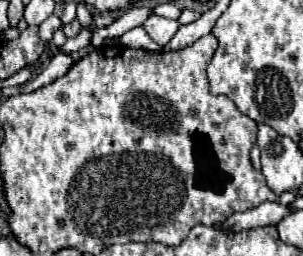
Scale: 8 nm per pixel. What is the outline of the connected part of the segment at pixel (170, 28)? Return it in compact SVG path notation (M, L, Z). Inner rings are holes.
M150 16L150 18L146 20L146 24L144 24L148 36L150 36L156 44L160 44L160 46L164 46L164 44L170 42L170 38L176 34L178 26L180 26L180 24L178 24L176 20L168 20L168 18L160 18L160 16Z

